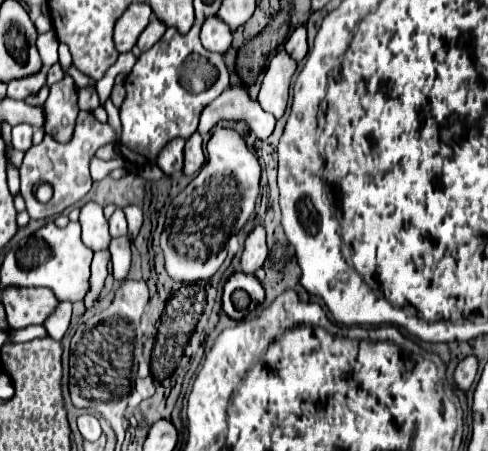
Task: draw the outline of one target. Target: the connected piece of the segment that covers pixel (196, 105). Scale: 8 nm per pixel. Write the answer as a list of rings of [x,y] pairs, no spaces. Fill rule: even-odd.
[[[194,24],[188,32],[190,36],[186,38],[168,38],[160,40],[156,44],[156,62],[152,64],[152,54],[154,46],[148,52],[142,52],[138,62],[134,64],[132,72],[126,78],[126,100],[120,106],[120,120],[122,120],[122,136],[120,136],[120,154],[124,160],[130,160],[136,166],[144,166],[148,162],[154,162],[158,152],[174,138],[190,138],[196,128],[198,128],[198,118],[200,112],[216,100],[226,88],[228,88],[228,72],[220,70],[218,80],[206,90],[192,94],[186,90],[180,82],[180,72],[184,60],[192,54],[198,52],[200,56],[208,58],[208,52],[202,48],[198,42],[200,34],[200,24]]]

